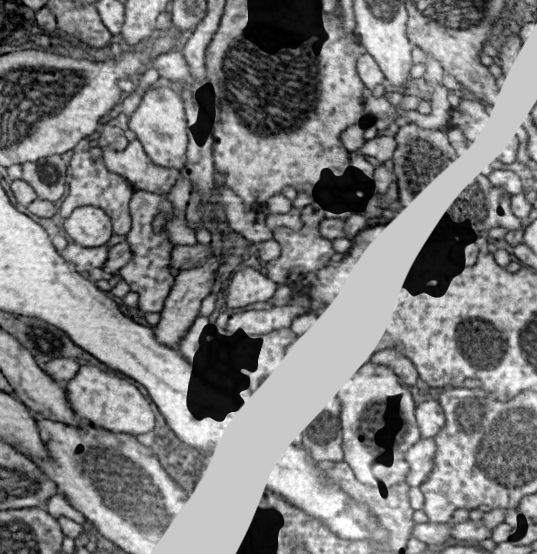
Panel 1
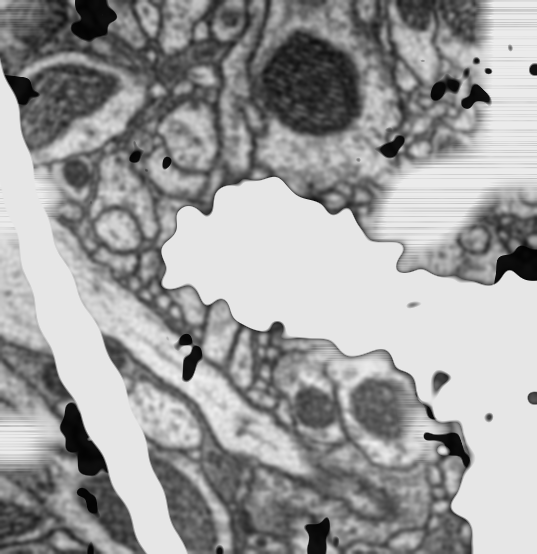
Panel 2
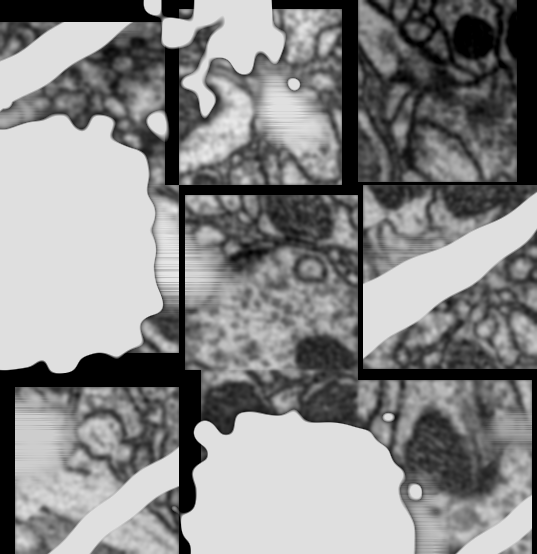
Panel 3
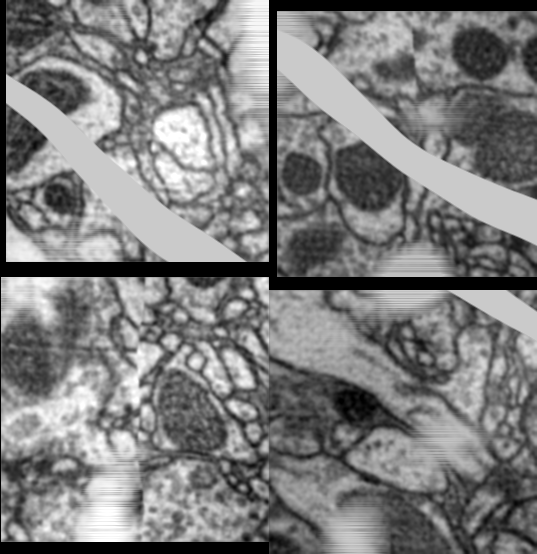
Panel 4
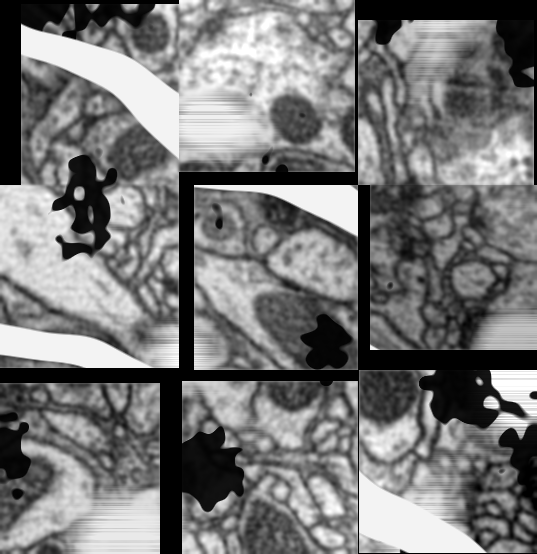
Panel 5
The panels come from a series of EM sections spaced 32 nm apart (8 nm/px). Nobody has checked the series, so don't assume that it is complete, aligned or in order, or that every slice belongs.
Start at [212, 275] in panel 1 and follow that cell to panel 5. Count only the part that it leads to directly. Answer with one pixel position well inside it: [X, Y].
[404, 311]

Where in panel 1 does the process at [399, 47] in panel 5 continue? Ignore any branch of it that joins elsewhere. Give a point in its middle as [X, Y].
[189, 6]

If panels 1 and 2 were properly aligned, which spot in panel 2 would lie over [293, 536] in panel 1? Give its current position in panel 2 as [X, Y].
[298, 517]

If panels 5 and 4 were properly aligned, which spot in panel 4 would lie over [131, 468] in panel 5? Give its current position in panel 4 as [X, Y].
[153, 91]

